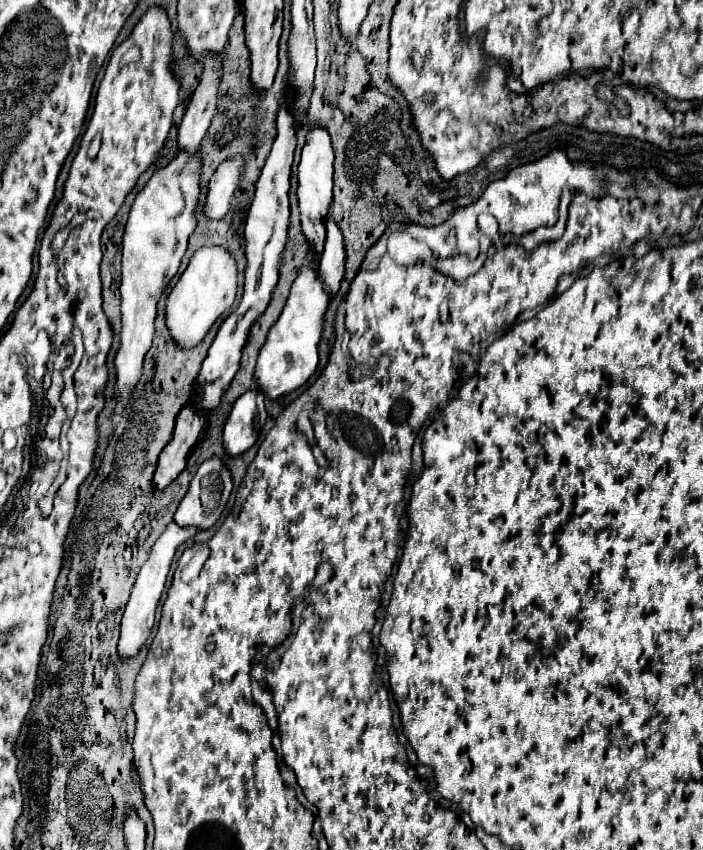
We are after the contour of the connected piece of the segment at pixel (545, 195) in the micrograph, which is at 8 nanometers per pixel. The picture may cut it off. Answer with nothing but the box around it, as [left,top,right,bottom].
[471,150,573,236]

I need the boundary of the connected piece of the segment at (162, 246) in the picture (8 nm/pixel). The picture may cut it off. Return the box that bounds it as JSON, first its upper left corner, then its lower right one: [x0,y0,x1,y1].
[115,150,203,400]

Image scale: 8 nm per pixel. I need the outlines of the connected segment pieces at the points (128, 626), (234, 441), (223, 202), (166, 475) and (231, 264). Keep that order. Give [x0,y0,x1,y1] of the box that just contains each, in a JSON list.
[[117,522,197,662],[223,390,267,458],[205,156,245,220],[151,406,209,492],[167,246,237,348]]

